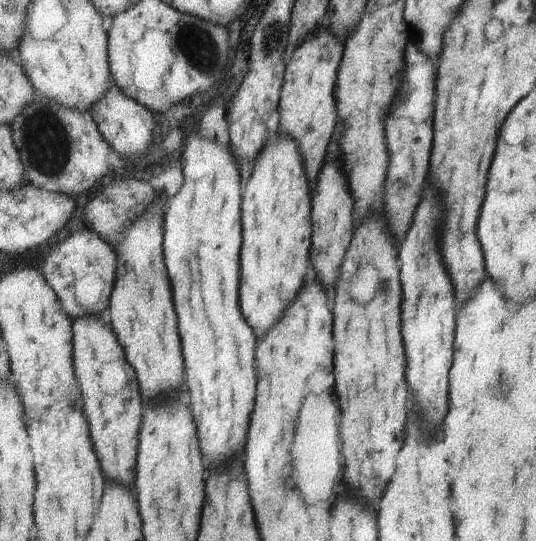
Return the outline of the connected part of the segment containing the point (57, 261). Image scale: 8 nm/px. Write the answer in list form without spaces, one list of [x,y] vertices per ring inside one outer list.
[[[88,227],[58,243],[50,250],[42,264],[41,271],[51,283],[54,291],[60,295],[64,311],[75,320],[90,315],[100,315],[110,301],[116,281],[116,261],[114,249],[94,229]]]

